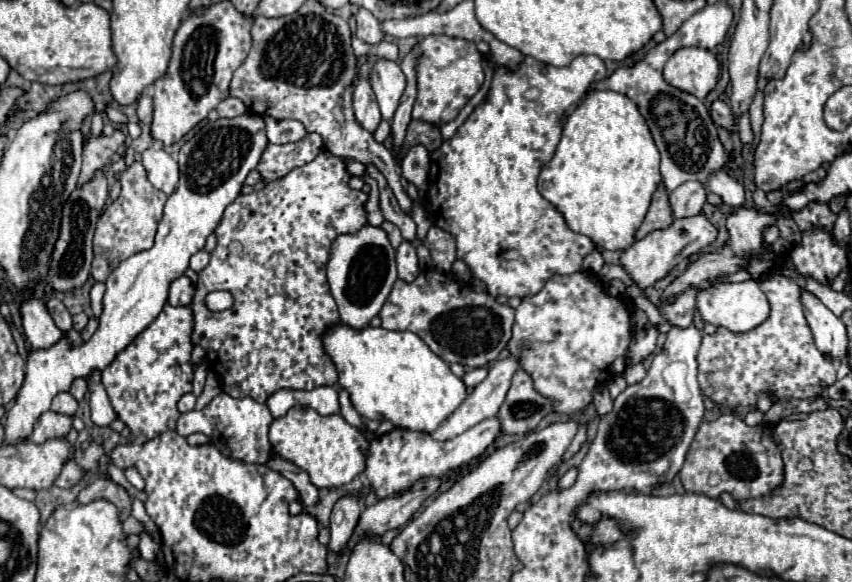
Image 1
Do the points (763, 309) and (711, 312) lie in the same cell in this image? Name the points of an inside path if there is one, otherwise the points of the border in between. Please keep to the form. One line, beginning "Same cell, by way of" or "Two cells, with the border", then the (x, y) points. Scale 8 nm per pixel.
Same cell, by way of (737, 305)

